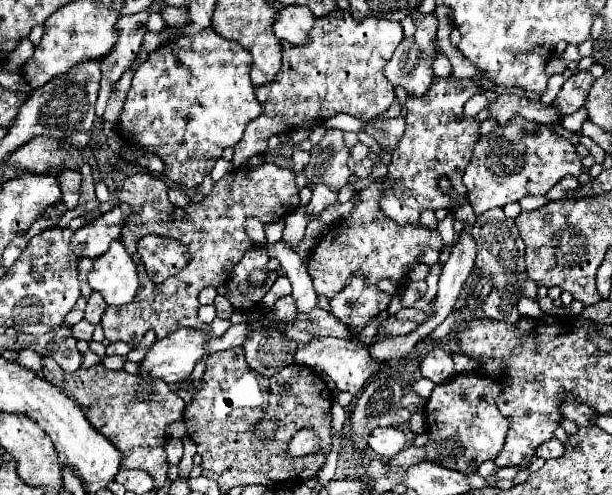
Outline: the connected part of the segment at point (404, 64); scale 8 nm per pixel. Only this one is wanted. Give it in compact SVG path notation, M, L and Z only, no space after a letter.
M427 16L421 22L417 22L417 32L411 38L403 38L401 44L397 46L393 58L385 64L383 74L387 76L387 80L393 86L401 86L409 96L423 96L427 92L427 88L433 82L433 70L431 70L431 62L435 58L435 48L433 48L433 40L437 34L437 18L435 16Z

